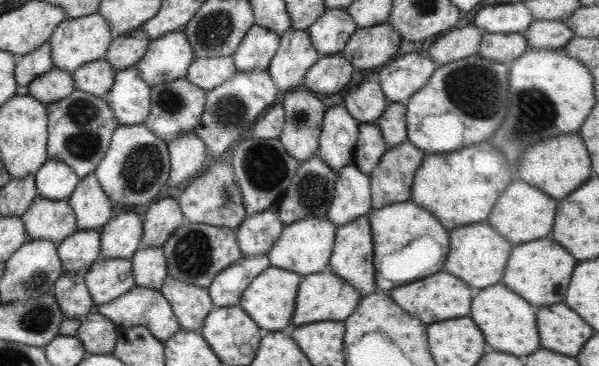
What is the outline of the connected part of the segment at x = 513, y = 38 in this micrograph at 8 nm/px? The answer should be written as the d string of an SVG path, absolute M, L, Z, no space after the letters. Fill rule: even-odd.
M521 33L482 35L477 55L493 62L505 64L521 56L527 49L527 41Z

